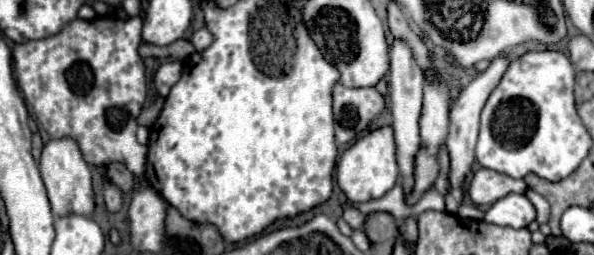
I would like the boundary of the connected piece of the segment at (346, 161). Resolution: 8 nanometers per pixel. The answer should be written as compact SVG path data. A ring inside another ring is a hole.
M383 127L367 133L359 141L355 141L337 163L337 185L347 195L351 203L365 203L373 199L381 199L393 185L399 173L395 159L395 139L393 129Z

